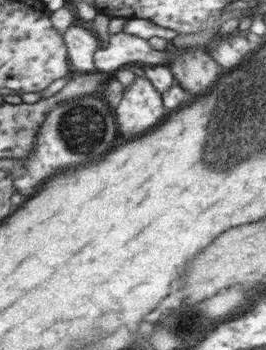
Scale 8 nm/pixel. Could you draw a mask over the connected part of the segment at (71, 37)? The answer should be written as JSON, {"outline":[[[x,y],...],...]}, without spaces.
{"outline":[[[70,25],[61,36],[65,46],[69,47],[70,69],[76,74],[94,73],[93,54],[100,43],[94,32],[79,25]]]}

